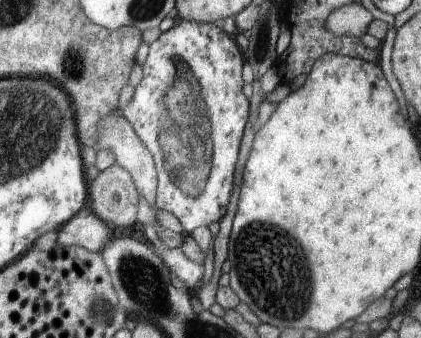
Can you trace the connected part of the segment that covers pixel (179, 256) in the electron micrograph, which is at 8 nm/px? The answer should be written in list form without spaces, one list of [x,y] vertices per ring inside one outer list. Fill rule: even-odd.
[[[145,224],[144,234],[149,243],[155,246],[156,253],[163,257],[163,261],[175,272],[175,275],[186,283],[189,291],[195,292],[202,286],[203,265],[191,261],[181,248],[171,249],[162,244],[158,238],[155,226]]]

